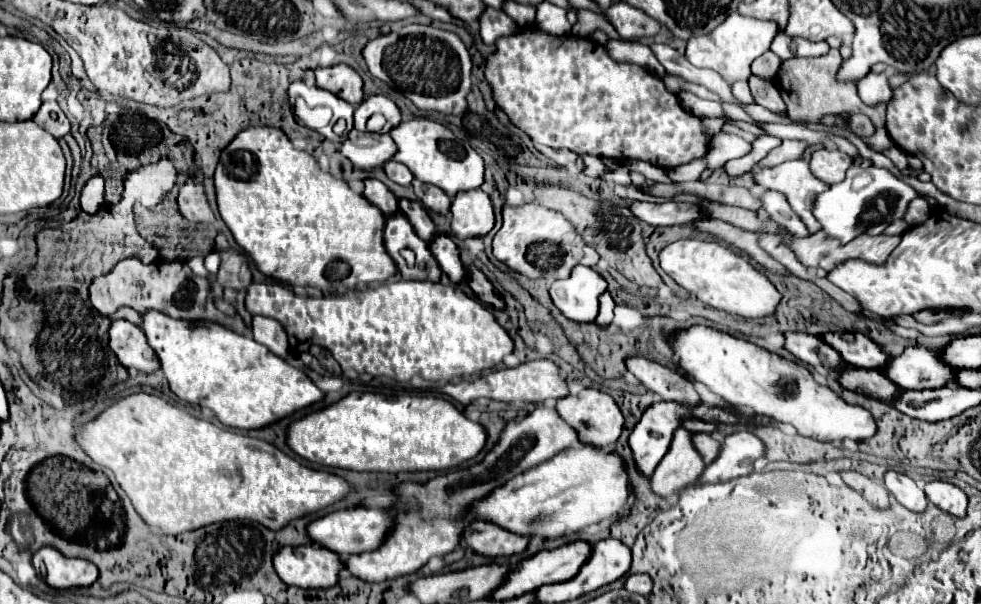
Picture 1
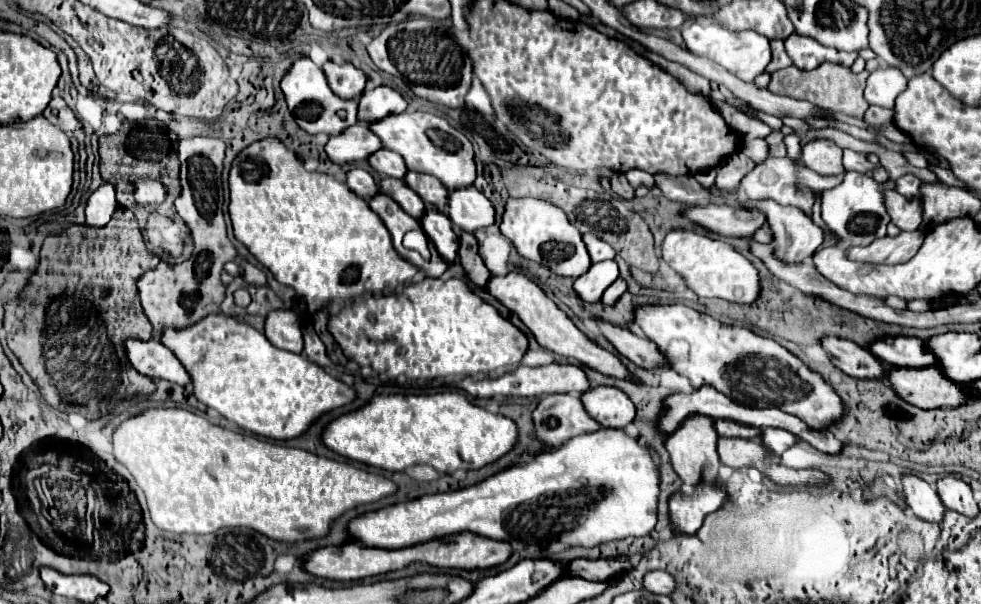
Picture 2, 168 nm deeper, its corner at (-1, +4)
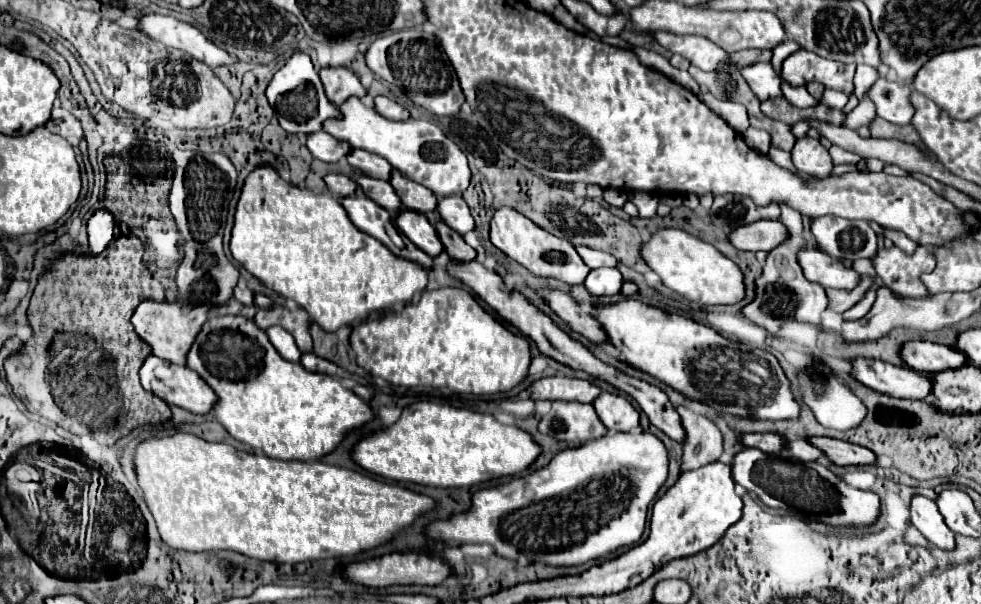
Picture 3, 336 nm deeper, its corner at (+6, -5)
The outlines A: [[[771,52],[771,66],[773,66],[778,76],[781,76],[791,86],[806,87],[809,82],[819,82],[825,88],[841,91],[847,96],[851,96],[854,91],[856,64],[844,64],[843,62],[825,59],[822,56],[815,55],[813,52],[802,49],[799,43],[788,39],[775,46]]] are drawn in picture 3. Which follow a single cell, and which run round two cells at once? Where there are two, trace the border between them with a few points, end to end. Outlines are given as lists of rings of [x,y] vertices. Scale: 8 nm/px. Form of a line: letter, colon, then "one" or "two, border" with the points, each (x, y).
A: two, border (801, 49), (791, 53), (782, 61), (780, 64), (780, 75)

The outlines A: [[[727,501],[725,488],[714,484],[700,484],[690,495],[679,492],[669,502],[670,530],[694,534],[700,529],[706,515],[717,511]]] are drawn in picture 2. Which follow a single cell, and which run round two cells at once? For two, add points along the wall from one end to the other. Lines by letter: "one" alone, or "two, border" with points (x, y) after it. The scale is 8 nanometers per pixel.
A: one

